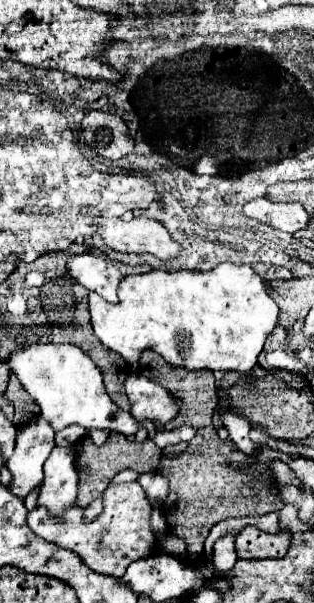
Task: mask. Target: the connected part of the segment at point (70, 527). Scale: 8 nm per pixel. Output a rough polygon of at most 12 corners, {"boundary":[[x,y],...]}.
{"boundary":[[109,483],[103,511],[77,505],[27,523],[89,569],[123,577],[153,553],[151,503],[139,483]]}

